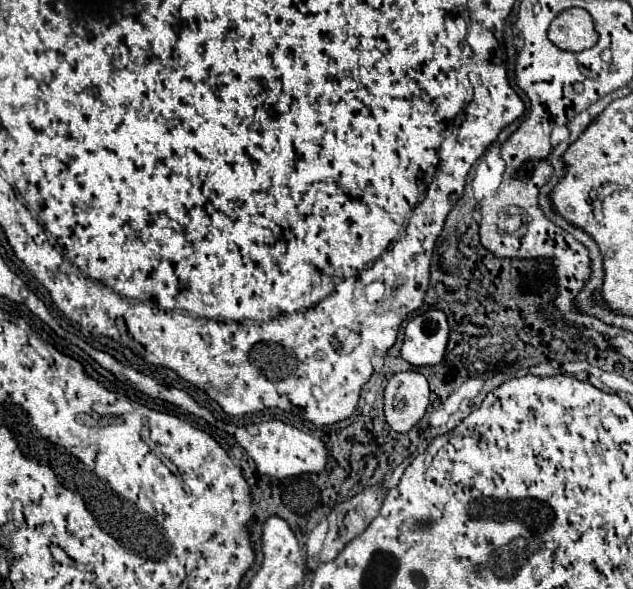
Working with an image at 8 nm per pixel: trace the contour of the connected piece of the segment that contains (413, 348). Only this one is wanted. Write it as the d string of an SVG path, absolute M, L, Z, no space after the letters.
M427 310L405 326L401 356L413 366L439 364L449 340L449 322L443 310Z

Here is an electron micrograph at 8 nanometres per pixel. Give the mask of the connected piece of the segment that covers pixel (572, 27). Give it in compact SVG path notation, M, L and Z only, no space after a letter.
M583 8L561 12L549 26L549 40L561 50L581 52L597 44L597 30L591 14Z

